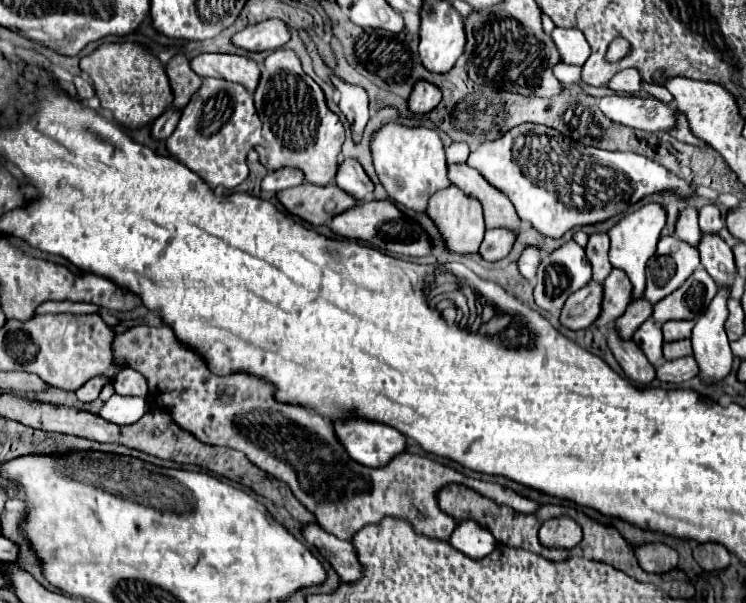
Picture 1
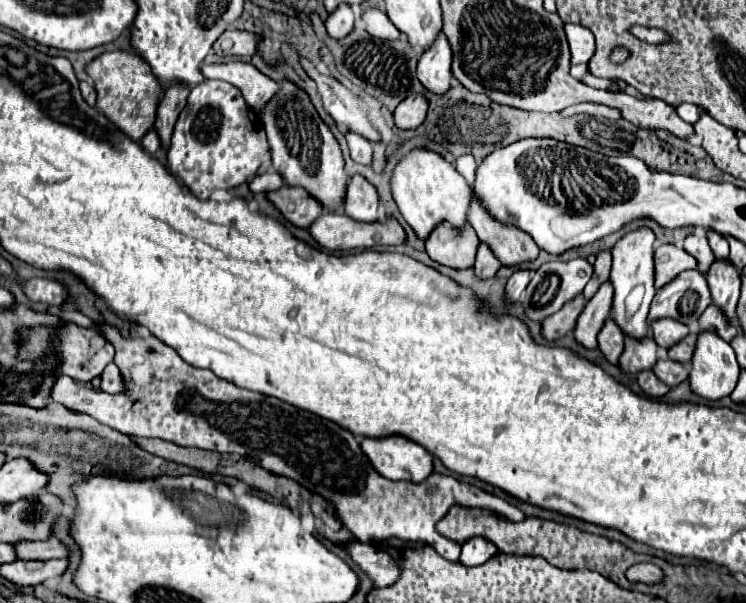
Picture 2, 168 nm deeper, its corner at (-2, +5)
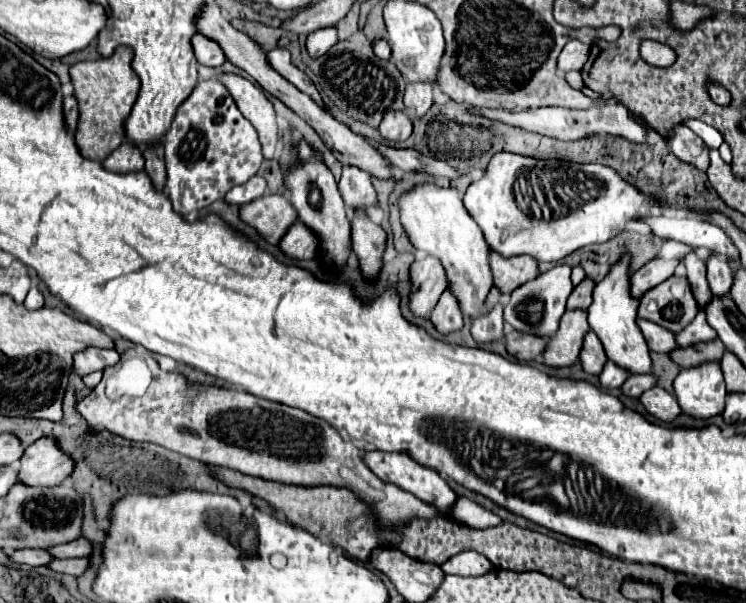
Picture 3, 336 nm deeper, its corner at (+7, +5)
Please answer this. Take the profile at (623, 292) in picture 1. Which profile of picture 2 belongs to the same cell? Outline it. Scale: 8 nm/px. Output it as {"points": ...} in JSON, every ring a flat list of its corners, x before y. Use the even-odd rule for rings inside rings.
{"points":[[604,282,590,302,586,302,582,314,574,326,574,340,584,348,596,348,596,336,604,326,612,308,612,284]]}

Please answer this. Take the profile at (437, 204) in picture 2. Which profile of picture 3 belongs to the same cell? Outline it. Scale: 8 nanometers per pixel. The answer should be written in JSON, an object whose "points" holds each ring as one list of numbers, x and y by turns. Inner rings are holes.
{"points":[[421,182,399,196,399,214,411,244,417,250,427,250,427,254,439,258,445,266,449,274,449,288,457,294,463,314,471,318,481,314,487,290,493,286,487,256,489,246,479,226,471,220,467,208,463,206,463,194,455,186,441,188,435,182]]}

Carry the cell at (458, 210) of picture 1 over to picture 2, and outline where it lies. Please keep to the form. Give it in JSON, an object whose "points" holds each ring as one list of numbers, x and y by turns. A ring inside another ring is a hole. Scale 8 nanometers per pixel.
{"points":[[442,224,438,230,434,230,430,234,430,238,426,240,426,252,428,256,442,264,442,266,450,266,456,270,464,270,474,266,474,258,476,258,476,248,478,248,478,236,474,232,474,228,466,228,466,232,460,232,458,238,450,224]]}

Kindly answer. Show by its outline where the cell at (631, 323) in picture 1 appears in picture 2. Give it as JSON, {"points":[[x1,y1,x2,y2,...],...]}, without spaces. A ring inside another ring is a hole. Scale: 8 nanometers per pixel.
{"points":[[608,320,602,326,602,330,598,334,598,348,610,364,618,364,618,358,624,350,624,338,622,338,620,328,612,320]]}

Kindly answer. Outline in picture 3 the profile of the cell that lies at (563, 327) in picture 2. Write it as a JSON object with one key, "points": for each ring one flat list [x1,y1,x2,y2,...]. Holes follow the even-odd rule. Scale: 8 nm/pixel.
{"points":[[511,330,509,334,505,334,505,340,507,340,509,354,513,354,517,360,523,360,523,362,535,360,547,346,543,336,523,334,523,332,517,332,517,330]]}

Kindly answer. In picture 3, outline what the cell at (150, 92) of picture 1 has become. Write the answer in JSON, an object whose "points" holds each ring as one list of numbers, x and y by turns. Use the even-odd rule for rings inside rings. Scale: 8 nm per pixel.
{"points":[[119,46,113,56,91,62,77,62,69,74,75,86,75,98,79,102,77,146,85,158,107,158,117,146,125,142,125,118,131,114,135,98,139,94,139,78,131,68,133,52,127,46]]}

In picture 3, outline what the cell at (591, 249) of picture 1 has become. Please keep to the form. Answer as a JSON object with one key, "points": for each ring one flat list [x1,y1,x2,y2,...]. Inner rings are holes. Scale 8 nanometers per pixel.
{"points":[[585,278,579,286,575,286,575,290,571,292,569,300,567,300,567,308,583,308,587,310,591,304,591,296,593,296,593,288,595,282,591,278]]}

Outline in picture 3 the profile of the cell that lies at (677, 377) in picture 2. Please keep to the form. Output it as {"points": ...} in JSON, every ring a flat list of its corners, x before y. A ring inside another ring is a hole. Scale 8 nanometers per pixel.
{"points":[[631,374,627,382,623,384,623,392,629,396,639,398,645,390,657,386,657,376,655,374]]}

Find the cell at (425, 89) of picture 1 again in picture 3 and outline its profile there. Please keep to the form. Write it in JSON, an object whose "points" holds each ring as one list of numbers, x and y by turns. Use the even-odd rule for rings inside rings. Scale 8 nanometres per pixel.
{"points":[[389,110,385,116,383,116,383,120,381,120,381,124,379,124,379,132,381,132,381,136,385,138,385,140,407,140,409,136,411,136,411,130,413,130,413,126,411,126,411,120,407,118,407,114,405,112,399,112,399,110]]}

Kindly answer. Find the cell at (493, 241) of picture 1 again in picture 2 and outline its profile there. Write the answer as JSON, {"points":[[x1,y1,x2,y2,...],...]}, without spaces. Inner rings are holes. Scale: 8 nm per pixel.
{"points":[[480,244,476,262,474,262,474,274,482,280,488,280,498,272,498,268,500,268,500,262,496,262,496,258,492,258,490,248,486,244]]}

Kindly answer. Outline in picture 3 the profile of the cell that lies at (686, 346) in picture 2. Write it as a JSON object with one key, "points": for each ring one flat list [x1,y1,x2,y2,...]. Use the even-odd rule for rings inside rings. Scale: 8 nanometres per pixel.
{"points":[[715,340,715,342,699,342,693,346,687,346,687,348,677,346,675,350,669,352,669,358,675,364,679,364,681,368,691,368,705,360,707,362,721,360,721,354,723,354,723,344,721,344,721,340]]}

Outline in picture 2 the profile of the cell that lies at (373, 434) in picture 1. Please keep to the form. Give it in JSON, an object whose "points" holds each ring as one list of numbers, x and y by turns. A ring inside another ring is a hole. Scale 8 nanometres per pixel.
{"points":[[388,436,382,440,364,438,362,450,370,458,372,466,390,480,406,480,406,482,424,482,432,472,432,454,424,450,420,444,402,438]]}

